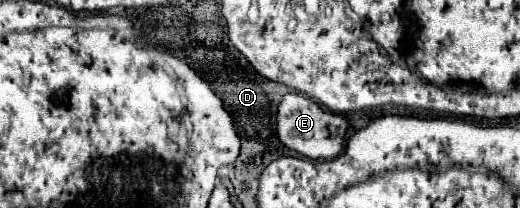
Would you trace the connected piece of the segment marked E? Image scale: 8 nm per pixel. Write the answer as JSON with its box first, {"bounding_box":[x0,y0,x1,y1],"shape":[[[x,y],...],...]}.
{"bounding_box":[277,94,349,160],"shape":[[[287,94],[281,100],[279,110],[277,110],[277,136],[279,136],[279,140],[287,148],[291,148],[311,160],[337,158],[341,154],[341,146],[343,146],[343,138],[345,138],[347,128],[349,128],[349,120],[345,116],[323,110],[315,100],[311,100],[309,96],[303,96],[303,94]]]}

